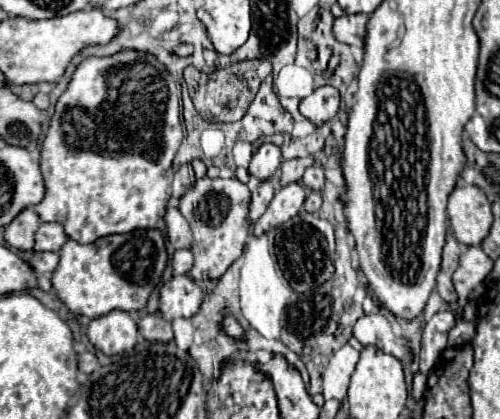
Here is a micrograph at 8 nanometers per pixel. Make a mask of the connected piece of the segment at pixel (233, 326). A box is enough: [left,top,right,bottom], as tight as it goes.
[221,315,245,341]

